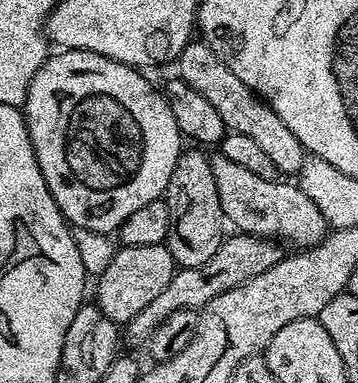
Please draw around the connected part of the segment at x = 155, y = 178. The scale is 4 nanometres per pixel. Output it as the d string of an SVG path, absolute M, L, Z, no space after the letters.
M70 48L56 54L31 78L23 103L35 158L59 210L73 228L113 234L135 210L164 197L171 170L183 151L183 137L171 106L153 89L144 71L87 50Z

